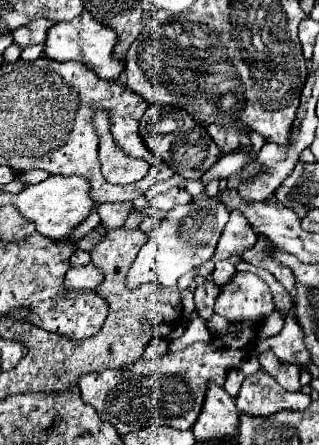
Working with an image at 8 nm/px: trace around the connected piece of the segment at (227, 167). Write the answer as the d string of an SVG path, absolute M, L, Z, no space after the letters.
M249 134L249 140L251 140L249 148L241 148L241 150L235 150L235 152L223 156L223 160L219 160L219 164L215 164L215 168L211 168L209 172L205 172L205 176L201 176L201 182L209 184L211 180L229 178L231 174L241 170L251 160L251 156L257 154L261 150L261 146L263 146L263 138L261 136Z

